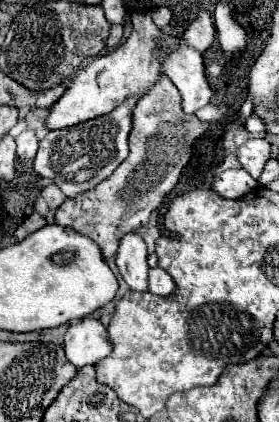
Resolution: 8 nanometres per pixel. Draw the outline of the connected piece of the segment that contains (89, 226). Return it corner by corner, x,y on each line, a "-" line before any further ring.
164,75
164,79
154,83
150,93
146,93
134,109
130,155
118,165
118,171
114,171
114,175
110,175
98,187
72,201
66,199
66,203
56,211
56,223
92,239
100,247
104,259
114,257
120,237
148,223
150,213
160,207
162,199
178,183
180,171
190,161
192,143
210,129
212,127
208,123
200,123
194,115
186,115
182,111
178,89

